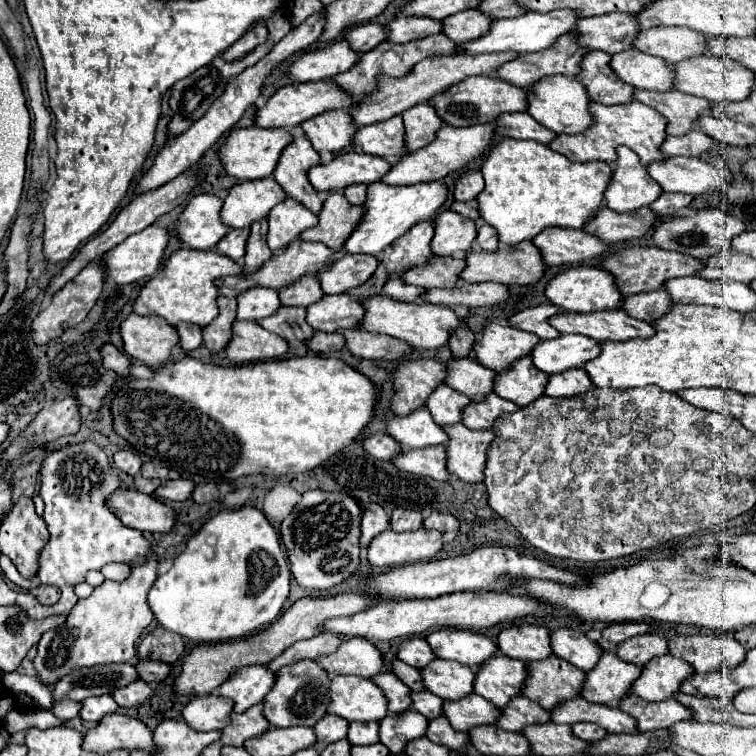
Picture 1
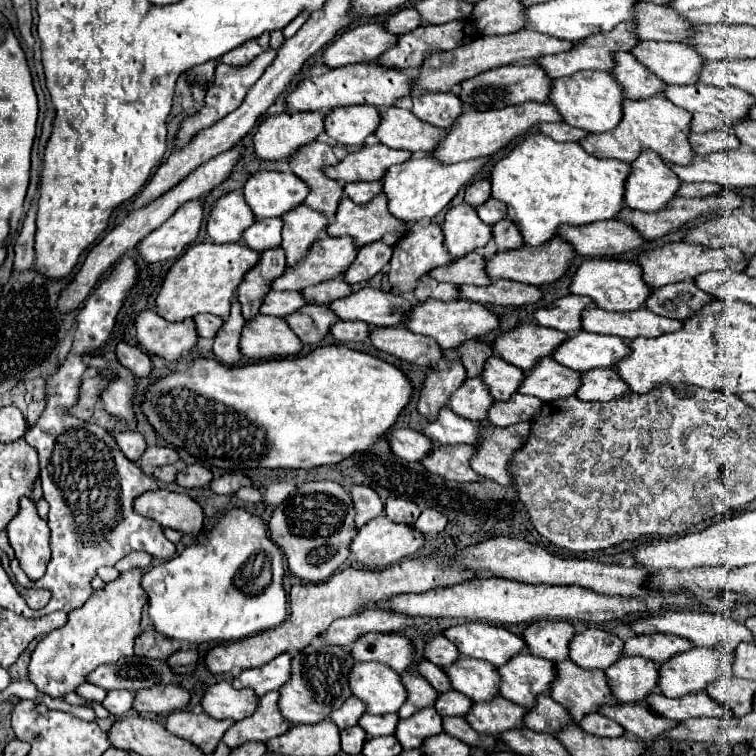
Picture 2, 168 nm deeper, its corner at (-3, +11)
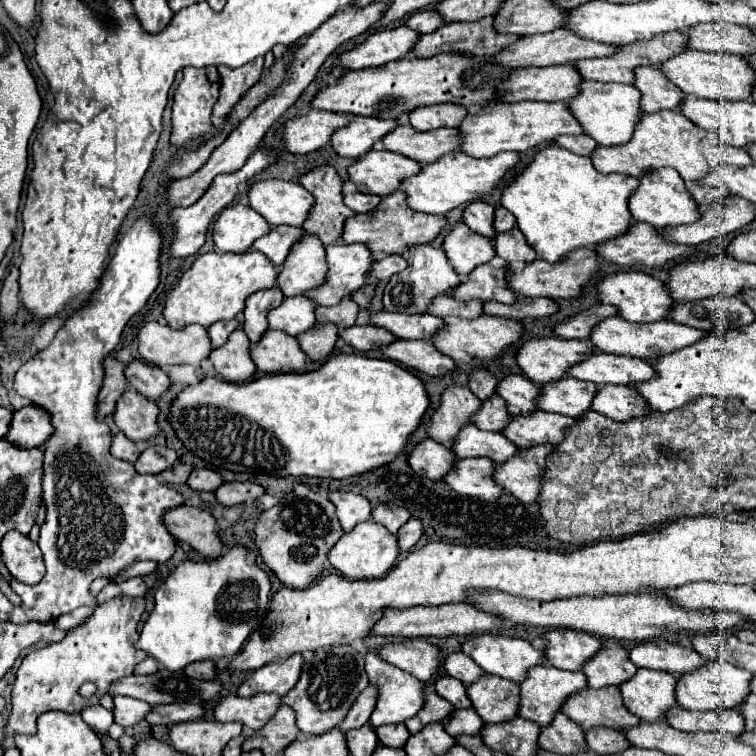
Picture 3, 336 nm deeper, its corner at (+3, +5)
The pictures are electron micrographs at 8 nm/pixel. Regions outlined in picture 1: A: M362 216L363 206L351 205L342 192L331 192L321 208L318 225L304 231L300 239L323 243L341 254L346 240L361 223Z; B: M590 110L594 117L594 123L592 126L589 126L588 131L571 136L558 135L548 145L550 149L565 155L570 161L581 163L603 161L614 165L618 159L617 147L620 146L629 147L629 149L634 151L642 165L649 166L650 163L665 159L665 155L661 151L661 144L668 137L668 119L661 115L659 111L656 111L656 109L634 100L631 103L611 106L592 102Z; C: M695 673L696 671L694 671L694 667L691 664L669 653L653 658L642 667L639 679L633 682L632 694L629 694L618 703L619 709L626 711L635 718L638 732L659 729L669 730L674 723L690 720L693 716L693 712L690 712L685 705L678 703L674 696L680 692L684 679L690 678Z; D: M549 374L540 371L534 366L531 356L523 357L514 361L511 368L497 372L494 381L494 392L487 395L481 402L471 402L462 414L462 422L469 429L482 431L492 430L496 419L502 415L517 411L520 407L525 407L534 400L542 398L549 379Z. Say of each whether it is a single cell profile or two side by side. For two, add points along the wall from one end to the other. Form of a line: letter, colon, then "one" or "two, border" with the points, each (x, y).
A: one
B: one
C: two, border (632, 694), (637, 694), (649, 701), (674, 698)
D: two, border (493, 392), (511, 400), (519, 407)

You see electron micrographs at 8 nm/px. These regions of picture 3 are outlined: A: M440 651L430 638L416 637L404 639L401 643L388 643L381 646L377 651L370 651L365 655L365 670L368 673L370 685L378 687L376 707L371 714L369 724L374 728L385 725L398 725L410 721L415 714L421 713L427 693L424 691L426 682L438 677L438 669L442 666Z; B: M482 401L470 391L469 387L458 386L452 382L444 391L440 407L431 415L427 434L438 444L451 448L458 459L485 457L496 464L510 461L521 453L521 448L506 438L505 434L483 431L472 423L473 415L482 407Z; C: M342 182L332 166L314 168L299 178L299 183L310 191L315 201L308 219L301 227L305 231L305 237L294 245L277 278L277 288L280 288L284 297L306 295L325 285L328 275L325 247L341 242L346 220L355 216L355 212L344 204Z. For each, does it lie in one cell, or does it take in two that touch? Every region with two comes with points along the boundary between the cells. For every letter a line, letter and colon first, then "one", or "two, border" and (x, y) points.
A: two, border (377, 651), (385, 661), (408, 671), (415, 677), (420, 678), (424, 683)
B: two, border (471, 423), (455, 437), (451, 447)
C: two, border (305, 231), (307, 230), (312, 233), (324, 247)

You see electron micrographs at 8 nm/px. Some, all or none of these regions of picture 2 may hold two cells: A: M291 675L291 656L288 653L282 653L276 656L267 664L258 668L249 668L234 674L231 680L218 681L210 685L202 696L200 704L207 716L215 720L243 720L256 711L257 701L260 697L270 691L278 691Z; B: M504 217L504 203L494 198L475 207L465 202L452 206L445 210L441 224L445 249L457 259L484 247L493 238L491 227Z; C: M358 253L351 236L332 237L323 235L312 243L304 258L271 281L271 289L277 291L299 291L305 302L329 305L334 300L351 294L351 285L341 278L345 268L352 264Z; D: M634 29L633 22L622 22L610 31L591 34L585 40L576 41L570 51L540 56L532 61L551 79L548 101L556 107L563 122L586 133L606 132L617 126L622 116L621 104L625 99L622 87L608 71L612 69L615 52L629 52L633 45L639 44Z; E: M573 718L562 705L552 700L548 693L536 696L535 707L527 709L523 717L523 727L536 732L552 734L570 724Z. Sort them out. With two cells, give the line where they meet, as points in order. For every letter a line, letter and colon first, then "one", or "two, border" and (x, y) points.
A: two, border (231, 680), (237, 688), (249, 687), (258, 699)
B: two, border (475, 207), (476, 215), (490, 227)
C: two, border (340, 277), (324, 279), (298, 290)
D: two, border (607, 71), (595, 69), (579, 70), (572, 75), (561, 75), (551, 79)
E: one

